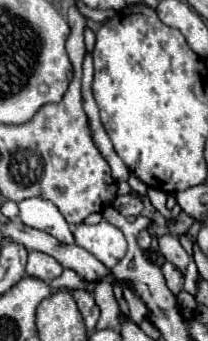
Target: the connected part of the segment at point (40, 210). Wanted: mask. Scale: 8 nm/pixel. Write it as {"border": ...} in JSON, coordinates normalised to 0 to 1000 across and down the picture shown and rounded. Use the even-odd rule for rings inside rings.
{"border":[[[188,578],[111,584],[91,595],[91,619],[101,619],[91,636],[120,660],[197,672],[197,677],[255,689],[264,701],[284,701],[293,713],[361,713],[313,636],[245,589],[216,589]]]}

